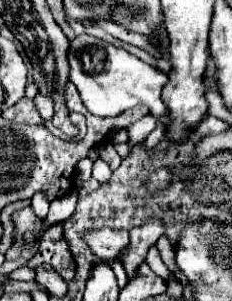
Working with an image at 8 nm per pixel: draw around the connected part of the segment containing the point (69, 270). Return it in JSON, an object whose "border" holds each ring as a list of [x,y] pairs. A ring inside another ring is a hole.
{"border":[[[52,224],[50,228],[44,230],[42,234],[42,244],[36,256],[28,262],[30,268],[36,268],[40,264],[50,264],[66,282],[74,280],[74,256],[70,252],[68,240],[64,238],[64,228],[62,224]]]}

